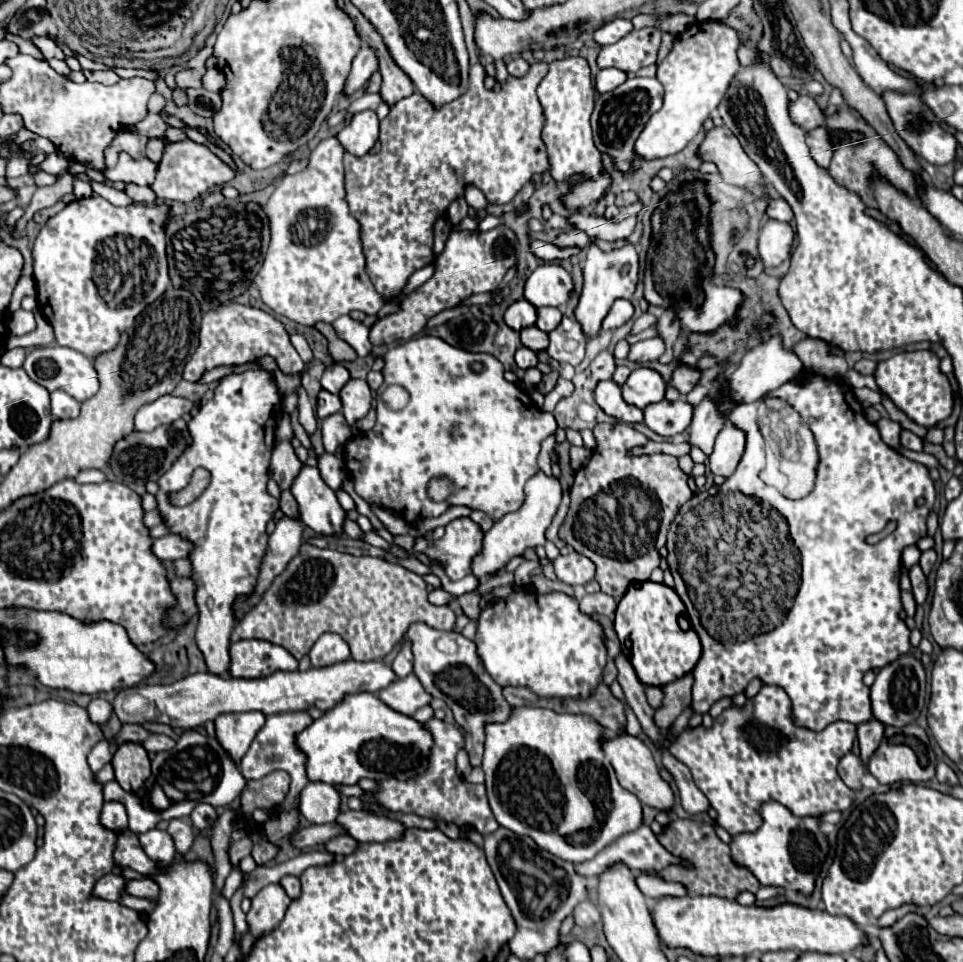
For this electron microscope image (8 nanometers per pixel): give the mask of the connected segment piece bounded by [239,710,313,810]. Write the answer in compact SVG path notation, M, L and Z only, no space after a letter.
M285 712L285 714L273 714L273 716L267 716L267 722L265 726L257 732L253 744L249 746L247 754L241 758L241 774L245 776L245 780L255 780L255 778L263 778L267 776L269 772L273 770L285 770L289 772L291 776L291 790L287 794L287 800L283 802L283 810L293 810L297 808L299 804L299 792L303 790L303 786L309 782L307 780L307 774L305 774L305 754L297 748L297 742L295 742L295 736L305 728L309 726L313 720L309 718L307 712Z

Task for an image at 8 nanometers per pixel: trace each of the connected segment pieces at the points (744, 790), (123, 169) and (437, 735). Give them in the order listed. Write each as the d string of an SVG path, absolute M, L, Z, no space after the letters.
M763 684L761 690L757 692L757 696L755 696L755 698L749 698L749 700L745 702L745 706L731 706L731 708L723 710L723 712L713 720L713 726L711 726L711 728L705 728L705 726L695 726L695 728L691 728L691 726L687 726L687 728L685 728L681 734L677 734L677 736L671 736L669 730L667 730L667 736L669 736L669 740L671 740L671 746L669 746L671 754L673 754L677 760L681 760L685 766L689 766L691 776L693 776L693 782L695 782L697 788L707 796L709 804L715 808L715 812L717 812L717 824L719 824L721 828L725 828L731 836L735 836L735 834L753 832L753 830L759 828L761 818L759 818L759 812L757 812L757 810L759 810L761 804L765 804L765 802L769 802L769 800L775 800L775 802L785 804L795 816L821 816L821 814L827 814L827 812L831 812L831 810L847 810L847 808L853 804L853 800L855 800L855 792L853 792L851 788L847 788L845 782L839 778L839 774L837 774L837 764L839 764L839 758L843 758L847 752L851 752L853 742L855 742L855 728L857 728L857 726L851 724L851 722L831 722L831 724L825 726L821 732L813 732L813 730L807 730L807 728L803 728L803 726L797 726L797 724L793 722L791 700L789 700L787 692L785 692L783 688L779 688L779 686L767 686L767 684Z
M119 154L119 162L117 162L117 170L101 170L101 174L109 180L123 180L123 182L133 182L137 186L151 186L151 182L155 180L155 170L157 164L149 162L147 158L135 162L129 154Z
M431 718L429 722L425 722L425 726L431 730L431 736L435 738L435 746L431 746L431 758L427 758L427 770L421 776L415 776L409 780L387 778L383 782L377 782L379 790L365 792L361 800L369 804L379 804L381 808L387 808L393 812L409 812L409 814L427 816L427 818L437 816L447 822L455 822L457 826L469 824L483 836L495 832L499 824L495 822L495 816L489 808L485 784L469 784L455 772L455 756L463 748L461 732L453 724L437 718Z

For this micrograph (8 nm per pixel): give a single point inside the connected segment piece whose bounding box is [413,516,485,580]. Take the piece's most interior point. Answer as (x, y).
(463, 540)

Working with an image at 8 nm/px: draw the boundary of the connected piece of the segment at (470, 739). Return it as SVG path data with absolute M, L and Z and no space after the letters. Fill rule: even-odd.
M411 624L407 634L407 640L413 642L413 673L423 684L423 688L433 696L441 698L453 712L455 722L465 730L467 740L465 740L465 750L469 754L469 760L473 766L481 766L483 760L483 740L485 740L485 726L487 722L505 722L511 716L513 706L503 698L503 688L491 680L491 676L483 670L483 662L475 654L475 644L473 640L467 640L465 636L457 634L455 631L441 631L427 626L427 624ZM445 674L455 674L451 680L437 680L437 678L447 678Z

